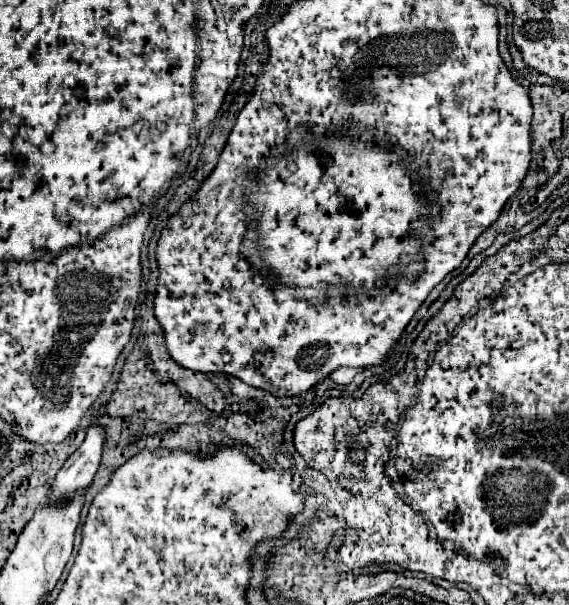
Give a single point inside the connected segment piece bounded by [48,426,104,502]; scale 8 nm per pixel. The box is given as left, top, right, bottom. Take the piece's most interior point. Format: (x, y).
(77, 473)

